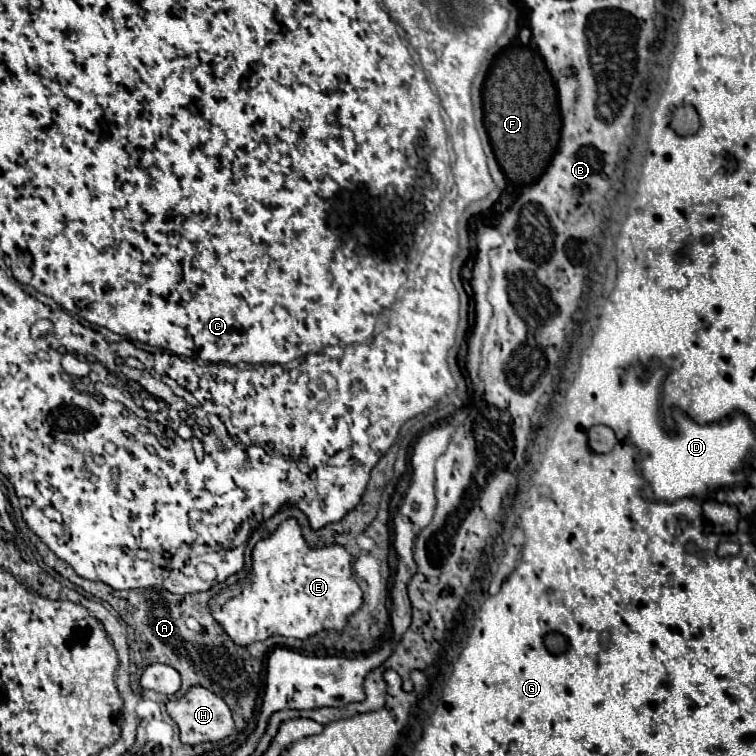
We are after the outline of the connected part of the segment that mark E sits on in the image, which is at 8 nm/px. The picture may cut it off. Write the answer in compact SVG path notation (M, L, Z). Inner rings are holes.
M297 519L283 521L275 529L275 533L257 541L251 557L253 557L251 573L237 585L235 595L227 597L225 591L219 591L207 601L207 607L209 607L211 615L215 617L215 621L221 625L225 635L239 647L249 647L257 641L265 641L275 635L307 639L321 631L339 631L341 633L347 627L349 617L363 603L363 591L357 585L357 581L353 579L351 553L343 545L309 547Z

